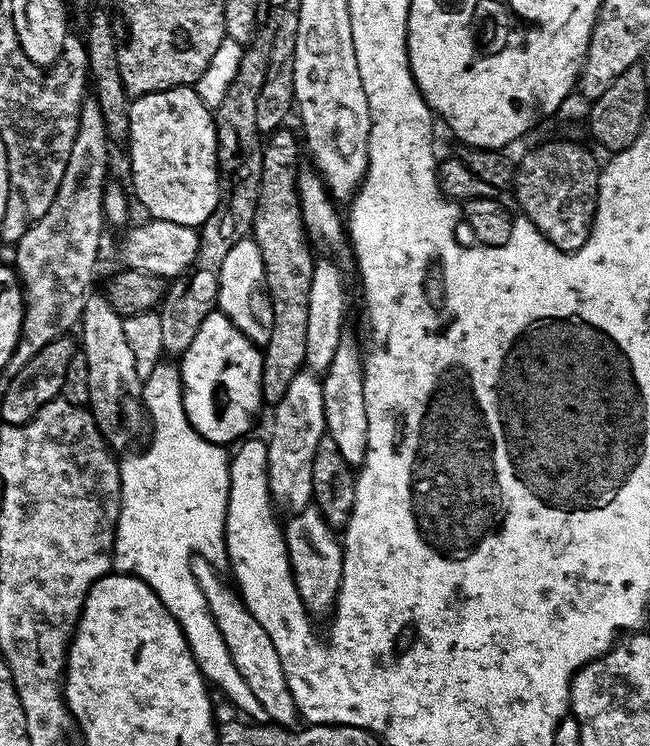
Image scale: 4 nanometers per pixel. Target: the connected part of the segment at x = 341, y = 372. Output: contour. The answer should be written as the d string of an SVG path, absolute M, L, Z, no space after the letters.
M346 334L334 350L334 359L322 373L322 402L324 403L324 427L326 435L334 438L342 458L353 466L363 464L366 458L366 398L364 397L364 365L362 352L356 349L352 334Z

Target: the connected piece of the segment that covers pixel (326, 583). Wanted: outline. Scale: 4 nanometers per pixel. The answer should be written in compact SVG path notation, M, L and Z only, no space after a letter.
M315 506L303 508L287 517L282 531L288 547L288 561L292 567L292 577L304 608L309 616L333 615L336 606L336 595L340 593L340 583L344 581L344 549L339 535L322 518Z

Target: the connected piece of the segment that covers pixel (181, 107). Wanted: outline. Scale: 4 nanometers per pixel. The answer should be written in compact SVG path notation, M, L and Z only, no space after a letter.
M195 87L167 88L135 97L128 109L128 140L132 144L132 188L147 215L154 220L178 222L178 226L199 229L214 214L220 197L220 171L216 169L216 121Z

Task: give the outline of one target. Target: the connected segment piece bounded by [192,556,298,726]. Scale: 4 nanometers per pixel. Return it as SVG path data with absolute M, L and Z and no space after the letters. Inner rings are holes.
M193 556L192 576L198 582L202 594L206 598L206 606L226 642L226 650L230 650L230 658L234 658L234 666L246 686L258 697L259 704L264 707L269 721L285 726L295 725L298 720L294 694L290 694L286 674L282 670L282 658L278 658L278 650L274 650L274 642L270 642L270 634L258 626L258 618L250 614L250 610L240 598L240 593L231 583L224 584L221 573L203 556Z

